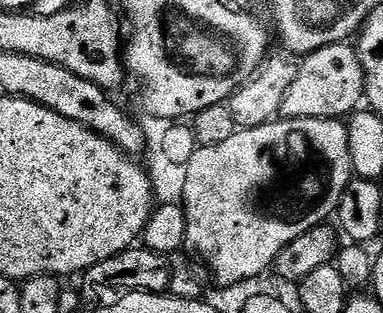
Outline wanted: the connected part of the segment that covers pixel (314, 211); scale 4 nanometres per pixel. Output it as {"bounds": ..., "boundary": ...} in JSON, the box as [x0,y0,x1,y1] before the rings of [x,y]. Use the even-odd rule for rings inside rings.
{"bounds":[181,117,354,286],"boundary":[[[320,117],[319,119],[274,119],[254,129],[238,129],[231,139],[219,143],[215,147],[199,147],[195,155],[185,166],[187,179],[181,206],[185,210],[185,249],[193,252],[194,258],[199,259],[200,264],[211,274],[212,280],[218,286],[239,283],[241,280],[251,279],[252,276],[268,274],[272,270],[273,262],[277,260],[279,251],[287,247],[299,235],[311,231],[315,226],[328,222],[337,212],[337,204],[348,187],[349,182],[354,180],[353,164],[351,163],[351,151],[349,150],[349,130],[346,122],[331,117]]]}

